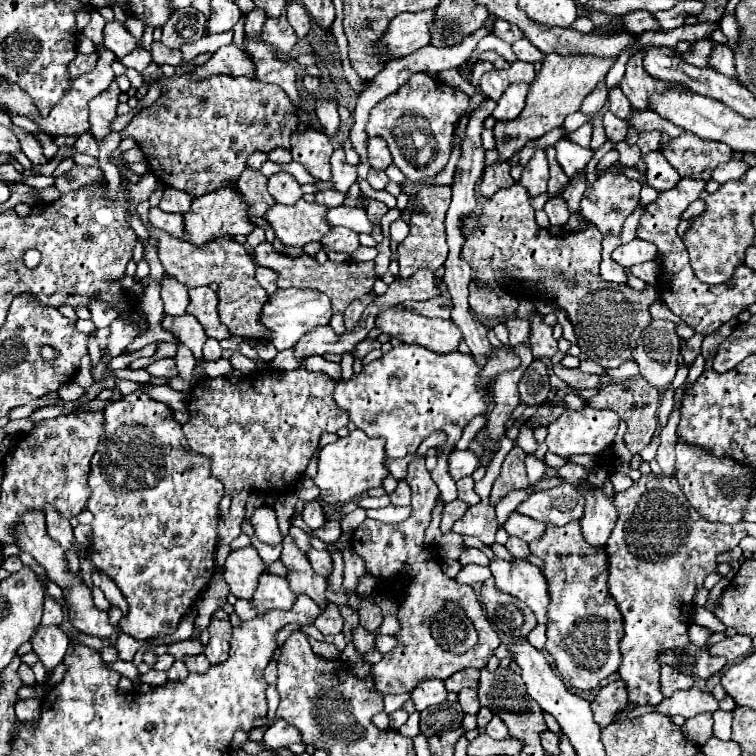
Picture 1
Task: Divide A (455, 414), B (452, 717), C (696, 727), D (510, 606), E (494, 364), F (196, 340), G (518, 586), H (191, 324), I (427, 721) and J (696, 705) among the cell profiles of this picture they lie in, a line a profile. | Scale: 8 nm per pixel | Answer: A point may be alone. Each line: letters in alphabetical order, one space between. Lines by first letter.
A E
B I
C
D
F H
G
J

